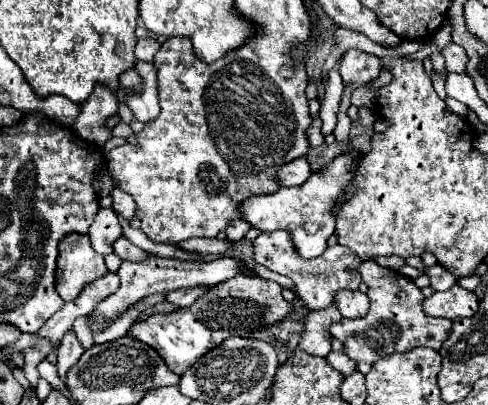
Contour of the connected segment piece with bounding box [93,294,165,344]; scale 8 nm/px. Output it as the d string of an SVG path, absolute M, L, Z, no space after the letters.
M157 294L157 296L147 296L145 300L139 300L137 304L133 304L131 308L129 308L129 312L123 312L123 316L119 318L119 320L115 320L105 332L99 332L99 334L95 334L93 336L93 340L95 340L95 344L103 344L103 342L111 342L111 340L115 340L115 338L121 338L121 336L125 336L125 332L127 332L127 328L139 318L139 314L143 312L143 310L147 310L147 308L151 308L153 304L157 304L157 302L163 302L165 300L165 294Z

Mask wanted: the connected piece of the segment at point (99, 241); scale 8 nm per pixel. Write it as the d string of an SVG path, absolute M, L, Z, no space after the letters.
M99 208L91 228L89 228L89 238L93 244L93 250L99 252L101 256L107 256L113 252L113 242L123 236L121 224L117 214L111 208Z

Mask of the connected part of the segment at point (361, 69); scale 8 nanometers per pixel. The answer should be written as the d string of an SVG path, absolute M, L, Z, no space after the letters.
M347 50L343 58L339 60L339 74L343 80L343 100L345 104L351 104L349 98L355 88L371 82L381 72L379 58L373 54L367 54L363 50Z

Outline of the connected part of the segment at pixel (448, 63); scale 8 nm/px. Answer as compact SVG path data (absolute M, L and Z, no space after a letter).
M449 42L443 48L443 56L445 56L445 68L447 68L447 72L459 72L459 74L467 72L465 68L467 68L469 56L467 56L467 52L459 44Z

